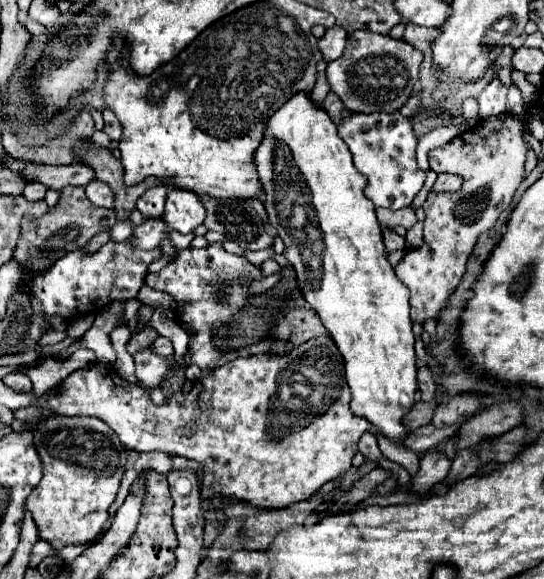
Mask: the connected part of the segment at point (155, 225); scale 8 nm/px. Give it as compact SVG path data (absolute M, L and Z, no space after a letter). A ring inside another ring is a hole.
M148 219L146 223L132 229L132 245L140 249L156 249L160 239L168 233L166 223L162 219Z

